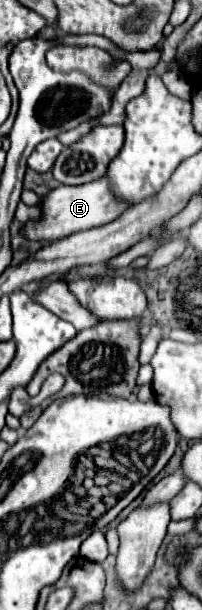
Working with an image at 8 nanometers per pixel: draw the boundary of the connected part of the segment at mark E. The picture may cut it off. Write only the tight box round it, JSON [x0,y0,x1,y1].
[20,178,128,242]

